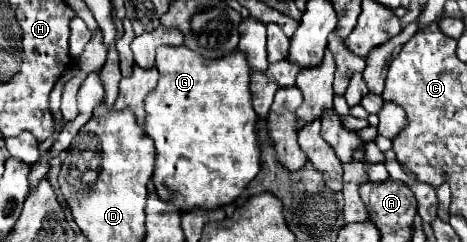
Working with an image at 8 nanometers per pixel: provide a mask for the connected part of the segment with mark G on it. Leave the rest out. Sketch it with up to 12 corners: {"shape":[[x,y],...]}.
{"shape":[[160,46],[144,130],[178,210],[260,172],[244,52]]}

